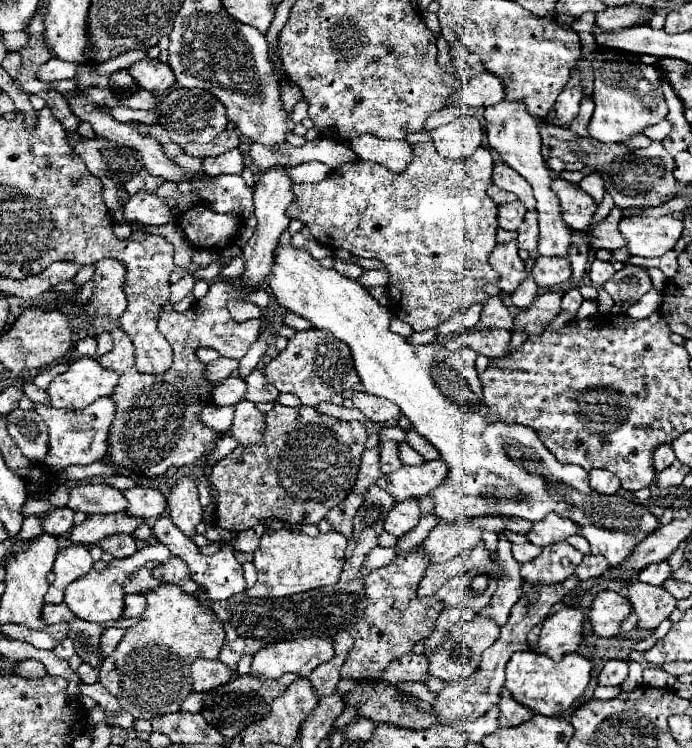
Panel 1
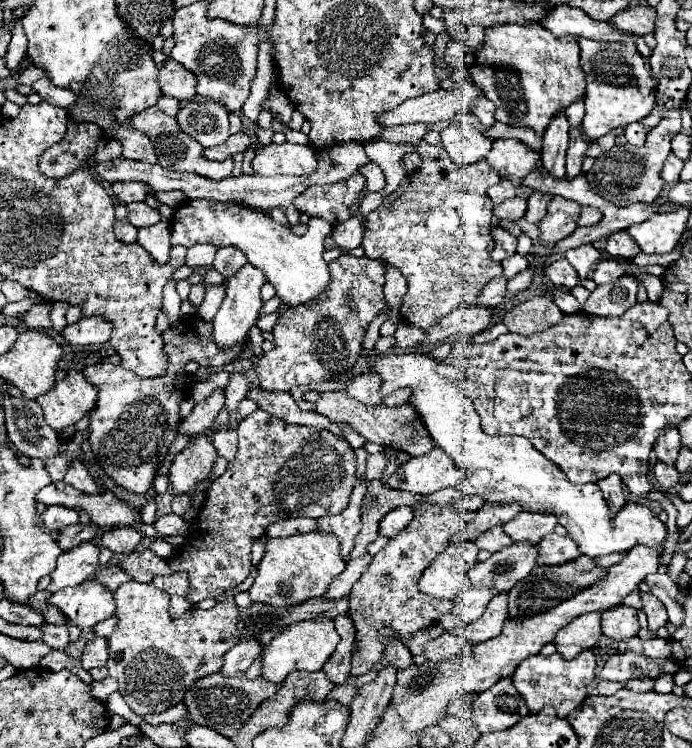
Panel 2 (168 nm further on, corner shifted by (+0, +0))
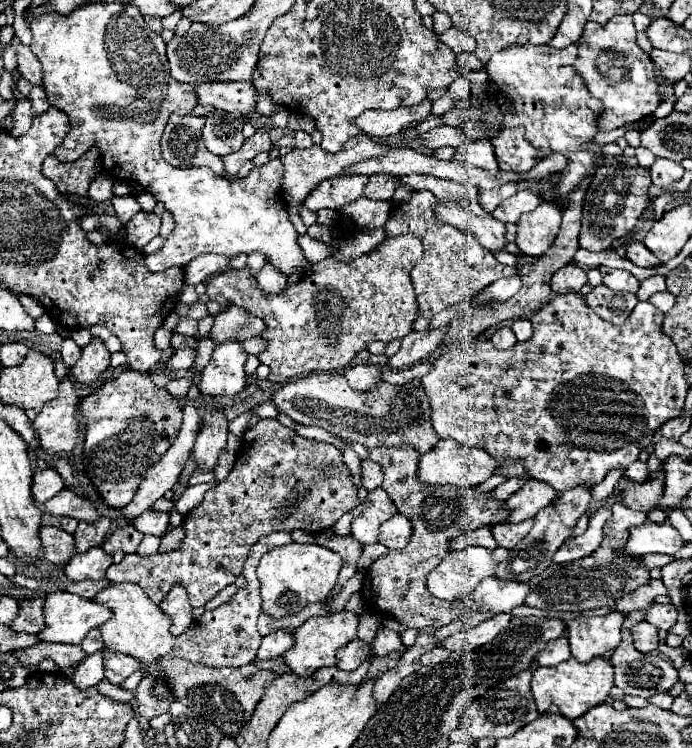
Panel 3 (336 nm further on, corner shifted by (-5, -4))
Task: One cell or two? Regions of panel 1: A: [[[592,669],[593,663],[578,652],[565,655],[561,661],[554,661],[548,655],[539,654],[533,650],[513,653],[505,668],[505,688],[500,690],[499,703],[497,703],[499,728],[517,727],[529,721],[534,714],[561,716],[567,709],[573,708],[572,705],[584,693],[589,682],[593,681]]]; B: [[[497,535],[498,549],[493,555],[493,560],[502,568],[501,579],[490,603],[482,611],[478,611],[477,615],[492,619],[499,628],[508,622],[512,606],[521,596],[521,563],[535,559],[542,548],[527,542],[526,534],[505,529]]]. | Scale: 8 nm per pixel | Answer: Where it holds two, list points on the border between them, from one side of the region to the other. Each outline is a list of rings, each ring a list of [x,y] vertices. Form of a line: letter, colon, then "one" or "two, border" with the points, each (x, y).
A: two, border (505, 688), (516, 701), (527, 706), (534, 713)
B: two, border (503, 532), (510, 544), (510, 553), (520, 563)

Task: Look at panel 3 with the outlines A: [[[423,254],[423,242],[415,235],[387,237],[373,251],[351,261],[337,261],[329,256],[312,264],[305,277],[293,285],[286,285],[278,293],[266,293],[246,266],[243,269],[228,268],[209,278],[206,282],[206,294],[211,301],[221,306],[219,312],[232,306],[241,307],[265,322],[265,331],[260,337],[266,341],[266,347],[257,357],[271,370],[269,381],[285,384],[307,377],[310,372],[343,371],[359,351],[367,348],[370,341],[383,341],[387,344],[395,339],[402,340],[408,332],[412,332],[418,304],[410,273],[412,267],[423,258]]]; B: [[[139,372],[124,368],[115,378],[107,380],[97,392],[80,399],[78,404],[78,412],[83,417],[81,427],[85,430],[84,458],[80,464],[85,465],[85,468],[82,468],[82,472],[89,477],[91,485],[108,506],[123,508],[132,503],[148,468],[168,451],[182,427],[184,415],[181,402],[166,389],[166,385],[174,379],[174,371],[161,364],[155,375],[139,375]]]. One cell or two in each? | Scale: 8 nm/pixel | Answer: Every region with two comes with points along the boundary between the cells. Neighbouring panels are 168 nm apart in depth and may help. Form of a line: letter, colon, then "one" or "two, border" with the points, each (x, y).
A: one
B: one

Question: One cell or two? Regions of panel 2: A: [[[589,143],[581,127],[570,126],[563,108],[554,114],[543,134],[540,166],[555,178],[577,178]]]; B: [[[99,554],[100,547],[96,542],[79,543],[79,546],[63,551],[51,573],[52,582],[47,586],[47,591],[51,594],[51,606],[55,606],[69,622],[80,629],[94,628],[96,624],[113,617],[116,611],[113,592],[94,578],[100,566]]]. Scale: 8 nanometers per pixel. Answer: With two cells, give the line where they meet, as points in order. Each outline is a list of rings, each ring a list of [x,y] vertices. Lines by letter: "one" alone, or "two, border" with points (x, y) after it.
A: two, border (571, 127), (568, 130), (568, 144), (564, 156), (565, 175)
B: two, border (93, 578), (91, 577), (78, 584), (64, 586), (51, 594)

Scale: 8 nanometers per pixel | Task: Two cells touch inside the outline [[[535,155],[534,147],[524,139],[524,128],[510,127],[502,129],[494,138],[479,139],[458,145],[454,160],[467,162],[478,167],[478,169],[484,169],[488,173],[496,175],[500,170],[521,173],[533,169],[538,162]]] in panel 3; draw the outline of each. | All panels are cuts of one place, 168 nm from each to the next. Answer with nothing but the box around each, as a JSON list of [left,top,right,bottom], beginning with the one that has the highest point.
[[490,128,536,172],[454,138,500,175]]

